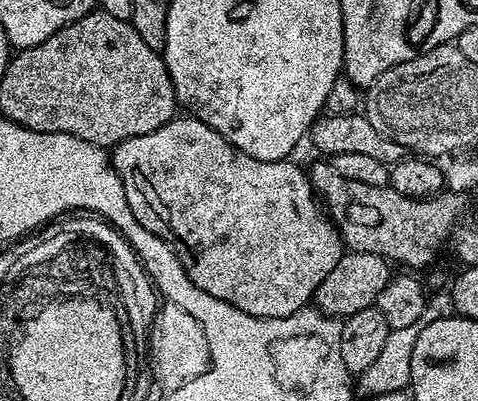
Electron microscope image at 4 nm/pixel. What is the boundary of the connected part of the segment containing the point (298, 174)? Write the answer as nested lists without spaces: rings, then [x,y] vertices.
[[[176,115],[171,121],[164,123],[164,127],[156,127],[156,131],[148,131],[148,135],[136,135],[132,139],[124,139],[119,145],[113,146],[112,164],[124,183],[124,195],[128,199],[128,207],[132,215],[136,215],[136,219],[144,228],[152,231],[174,248],[174,254],[180,259],[188,279],[192,279],[192,283],[196,283],[200,291],[208,291],[208,295],[216,295],[216,299],[231,301],[237,309],[253,317],[276,319],[307,308],[320,283],[324,283],[324,275],[328,275],[328,271],[336,267],[336,263],[342,258],[344,252],[342,237],[333,221],[324,212],[315,194],[314,186],[310,184],[307,170],[293,165],[293,160],[290,159],[285,161],[252,159],[252,155],[237,149],[233,143],[224,139],[212,127],[208,127],[208,123],[204,123],[199,117],[185,116]]]

